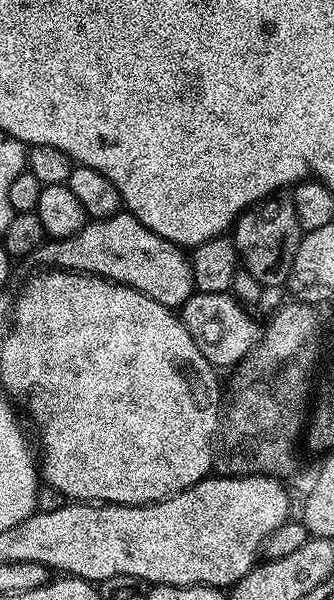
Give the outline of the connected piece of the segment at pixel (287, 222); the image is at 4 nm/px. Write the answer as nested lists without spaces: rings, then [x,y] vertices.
[[[287,197],[261,199],[248,207],[233,224],[233,238],[242,270],[252,274],[267,289],[290,280],[294,257],[304,234],[303,226],[297,221],[297,209],[293,209]]]

